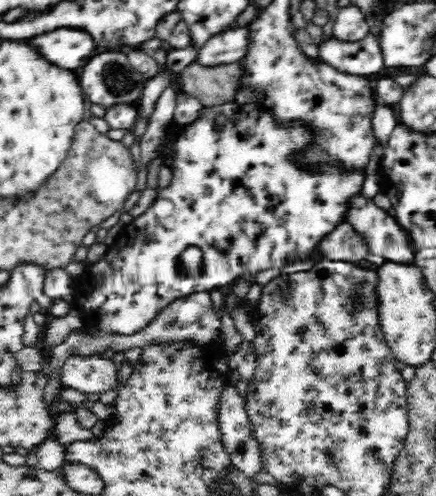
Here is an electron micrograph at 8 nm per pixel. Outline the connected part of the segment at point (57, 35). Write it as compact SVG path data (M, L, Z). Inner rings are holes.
M55 30L49 34L41 34L29 40L29 44L51 64L79 73L81 68L95 52L99 52L93 44L93 38L81 30Z

